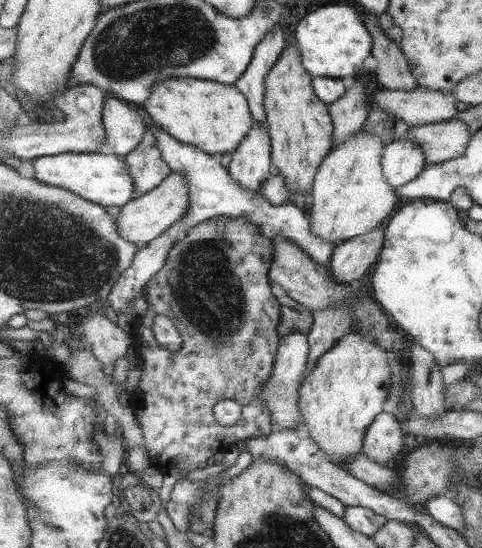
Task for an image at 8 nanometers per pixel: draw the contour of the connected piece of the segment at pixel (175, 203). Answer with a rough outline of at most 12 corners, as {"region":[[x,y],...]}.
{"region":[[173,172],[123,207],[118,228],[145,246],[190,211],[190,182]]}

